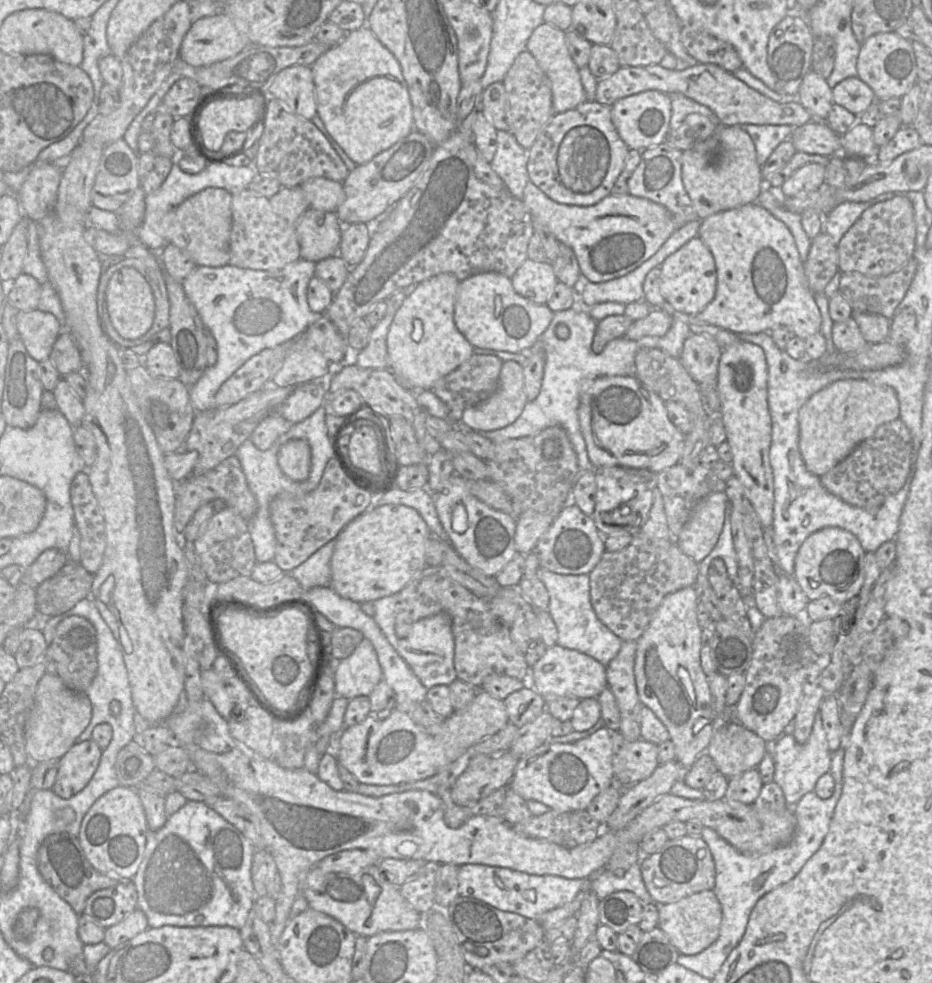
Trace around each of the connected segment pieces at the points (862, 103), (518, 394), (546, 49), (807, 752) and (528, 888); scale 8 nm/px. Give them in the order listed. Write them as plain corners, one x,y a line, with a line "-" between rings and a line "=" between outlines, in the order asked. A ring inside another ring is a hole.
849,77
832,88
833,103
843,106
856,116
876,101
873,90
859,77
=
507,360
502,364
495,393
476,406
465,408
461,422
477,432
498,430
513,423
527,401
523,367
=
544,22
533,31
527,42
526,49
534,56
551,82
552,106
555,113
575,108
586,101
579,74
580,69
569,54
565,31
=
821,717
814,719
812,732
805,744
799,744
795,740
793,734
786,734
780,737
773,744
769,744
769,752
772,754
775,763
774,782
782,789
784,798
789,807
793,807
807,793
814,791
818,779
825,773
830,771
831,751
829,750
826,732
=
466,864
459,867
458,894
479,899
499,910
539,921
543,913
572,902
584,890
584,883
574,881
576,880
556,875
532,875
509,868

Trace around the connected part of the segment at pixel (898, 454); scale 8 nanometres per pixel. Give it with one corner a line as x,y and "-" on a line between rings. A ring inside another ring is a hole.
898,418
880,425
872,436
856,446
845,459
820,476
820,482
828,492
847,504
876,514
886,497
904,486
911,471
911,452
911,433

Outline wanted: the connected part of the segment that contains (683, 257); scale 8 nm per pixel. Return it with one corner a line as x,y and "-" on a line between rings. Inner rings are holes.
695,236
664,259
660,265
660,289
665,303
676,315
691,318
701,312
716,293
716,266
712,253

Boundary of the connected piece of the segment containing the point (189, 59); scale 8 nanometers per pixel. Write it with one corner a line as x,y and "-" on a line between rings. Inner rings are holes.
225,12
192,23
184,36
180,58
192,67
205,67
234,57
250,44

